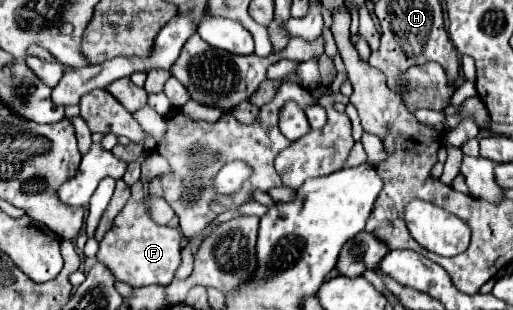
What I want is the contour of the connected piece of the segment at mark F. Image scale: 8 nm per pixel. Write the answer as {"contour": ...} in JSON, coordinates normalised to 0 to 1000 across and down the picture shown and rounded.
{"contour":[[[283,587],[259,594],[251,652],[228,690],[220,735],[193,781],[189,813],[189,839],[201,845],[228,903],[259,929],[294,916],[326,923],[341,897],[341,871],[353,852],[353,748],[329,729],[302,723],[287,690],[283,639],[287,639],[287,594]]]}

